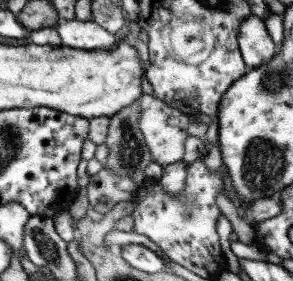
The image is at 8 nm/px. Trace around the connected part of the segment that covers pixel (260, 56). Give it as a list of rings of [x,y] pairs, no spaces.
[[[247,17],[239,26],[237,43],[243,63],[248,68],[257,67],[269,60],[275,53],[275,44],[271,41],[262,19]]]

